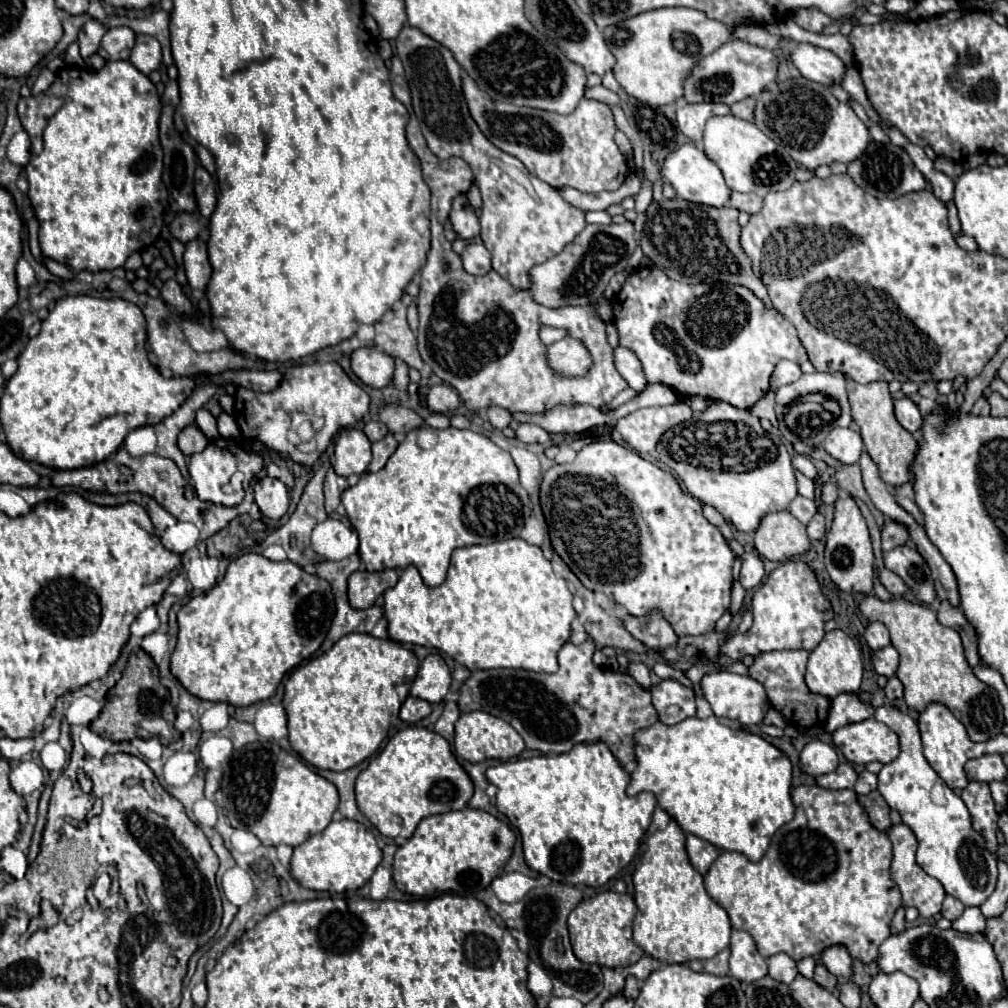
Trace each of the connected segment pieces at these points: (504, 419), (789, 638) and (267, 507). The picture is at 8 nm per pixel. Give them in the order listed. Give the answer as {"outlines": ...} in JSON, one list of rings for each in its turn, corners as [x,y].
{"outlines":[[[[489,407],[487,409],[487,419],[495,429],[505,429],[511,423],[511,413],[505,411],[503,407]]],[[[787,561],[779,565],[753,595],[753,627],[747,633],[735,633],[721,647],[725,655],[739,661],[743,655],[759,655],[777,649],[813,651],[823,639],[825,623],[833,619],[833,609],[823,595],[815,573],[803,561]]],[[[263,477],[255,483],[255,503],[269,519],[281,519],[289,509],[289,491],[279,479]]]]}

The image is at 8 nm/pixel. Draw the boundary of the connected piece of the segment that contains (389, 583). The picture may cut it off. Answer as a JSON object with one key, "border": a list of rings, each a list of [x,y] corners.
{"border":[[[381,569],[375,573],[355,571],[349,577],[349,603],[353,609],[369,609],[379,595],[397,583],[393,569]]]}

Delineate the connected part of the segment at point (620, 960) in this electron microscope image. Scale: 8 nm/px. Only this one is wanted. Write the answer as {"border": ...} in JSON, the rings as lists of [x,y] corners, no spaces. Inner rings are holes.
{"border":[[[603,891],[591,899],[579,903],[569,915],[569,935],[573,953],[583,963],[595,963],[601,967],[629,967],[643,957],[643,949],[633,943],[633,917],[637,913],[635,901],[625,893]]]}

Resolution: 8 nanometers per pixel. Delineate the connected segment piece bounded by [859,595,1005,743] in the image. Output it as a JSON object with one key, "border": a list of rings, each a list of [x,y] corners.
{"border":[[[867,595],[859,603],[859,609],[867,621],[879,621],[889,629],[891,645],[901,657],[897,679],[905,687],[905,703],[909,709],[921,713],[929,703],[941,703],[949,707],[951,713],[965,725],[969,739],[975,743],[989,741],[993,735],[1001,735],[1005,717],[997,691],[973,675],[963,655],[961,637],[951,627],[943,627],[937,621],[935,611],[921,603],[909,603],[901,597],[883,603],[875,595]]]}

